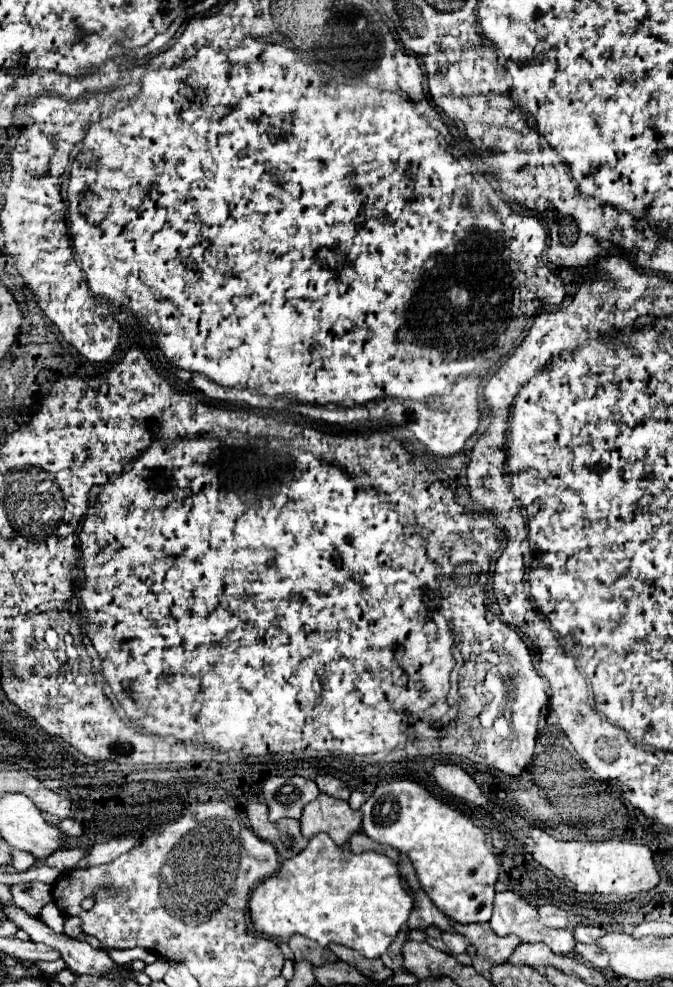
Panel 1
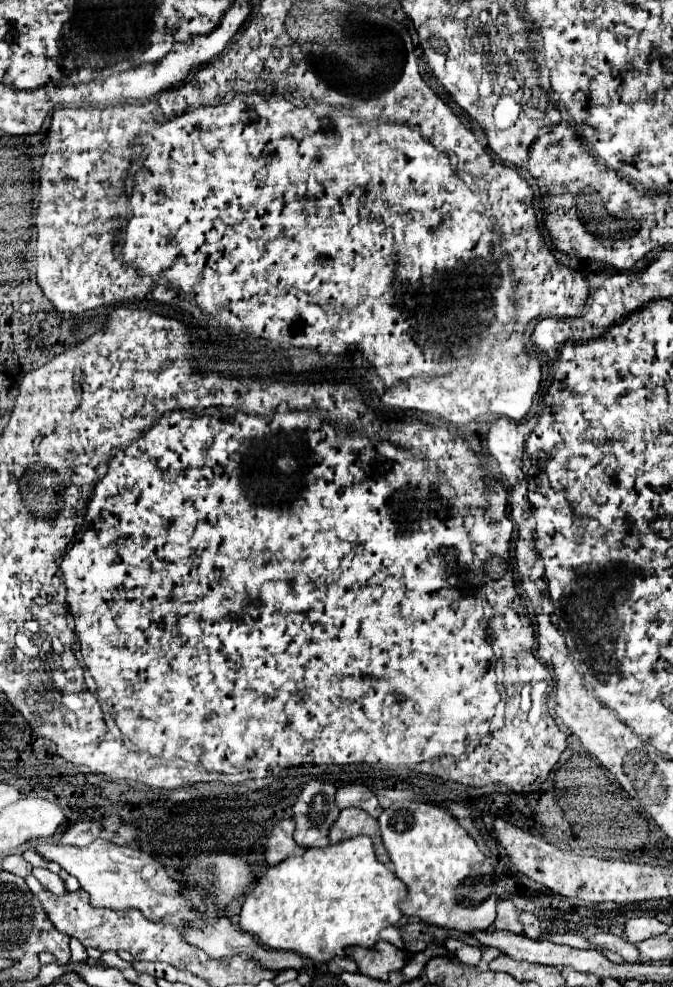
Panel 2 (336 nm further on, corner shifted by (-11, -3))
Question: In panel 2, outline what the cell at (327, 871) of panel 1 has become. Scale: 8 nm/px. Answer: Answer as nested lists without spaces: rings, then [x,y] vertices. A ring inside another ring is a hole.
[[[359,835],[327,845],[323,849],[307,849],[303,855],[287,857],[279,865],[269,867],[269,871],[249,891],[243,903],[243,917],[239,913],[239,927],[251,935],[257,935],[269,949],[295,951],[301,957],[309,957],[317,963],[327,963],[333,957],[343,957],[345,947],[373,947],[379,941],[381,929],[397,925],[397,921],[403,917],[399,903],[405,897],[405,883],[377,861],[371,839]]]

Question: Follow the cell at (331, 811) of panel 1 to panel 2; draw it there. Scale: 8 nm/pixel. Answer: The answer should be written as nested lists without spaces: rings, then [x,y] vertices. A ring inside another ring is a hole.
[[[343,809],[337,817],[337,821],[331,825],[329,829],[329,841],[331,843],[339,843],[343,839],[351,839],[355,835],[369,835],[373,839],[375,845],[375,855],[381,863],[387,863],[387,851],[381,843],[381,833],[379,833],[379,823],[375,817],[367,815],[363,809]]]

